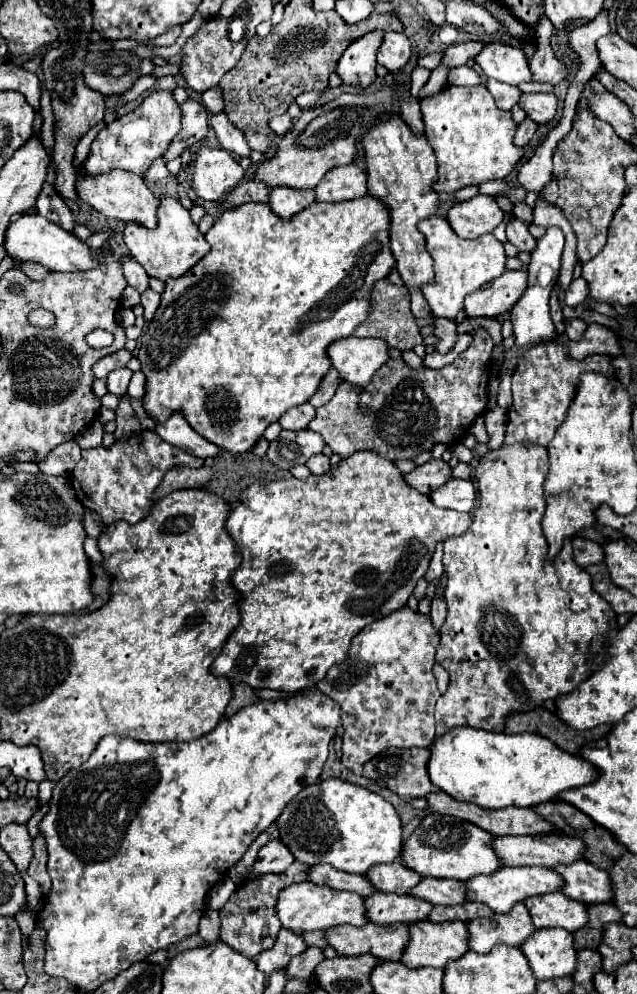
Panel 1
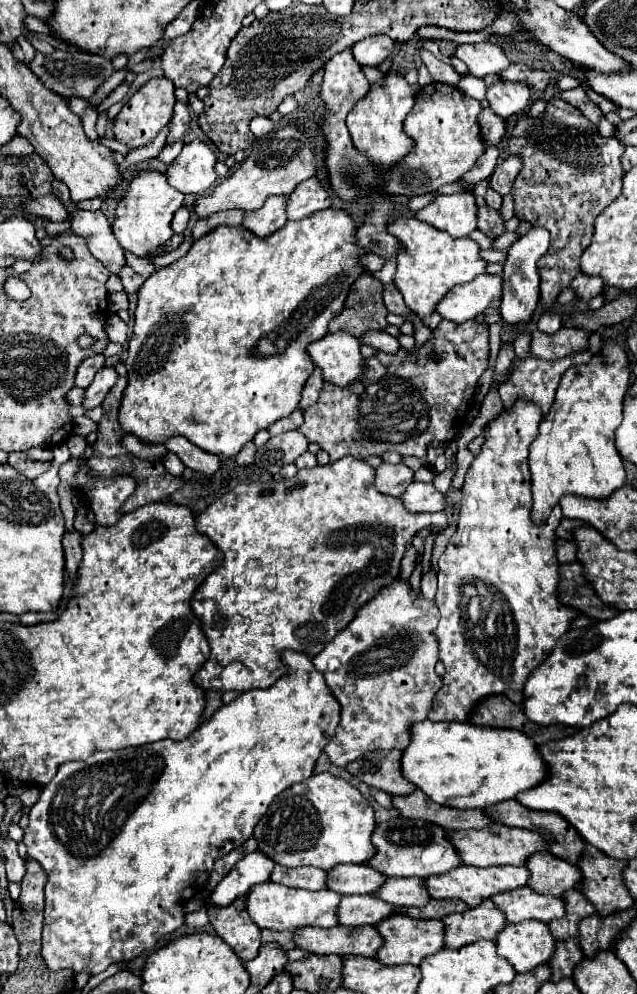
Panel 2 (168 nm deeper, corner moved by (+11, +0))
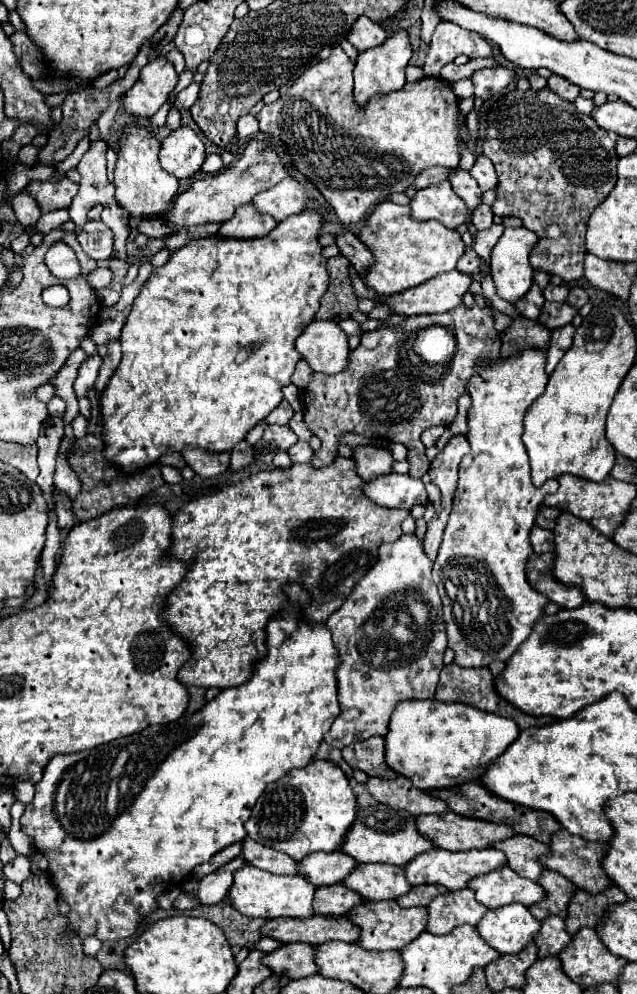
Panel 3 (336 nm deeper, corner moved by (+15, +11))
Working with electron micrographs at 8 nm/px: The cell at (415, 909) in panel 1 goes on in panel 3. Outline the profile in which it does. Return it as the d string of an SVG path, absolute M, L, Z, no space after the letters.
M336 883L328 887L316 887L312 909L314 909L314 915L340 917L340 915L346 915L358 903L360 903L358 893L352 893L342 883Z

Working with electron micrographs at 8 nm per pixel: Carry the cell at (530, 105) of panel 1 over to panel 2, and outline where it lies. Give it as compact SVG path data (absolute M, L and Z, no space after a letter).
M498 82L490 86L486 98L490 100L490 108L502 118L522 114L522 110L526 110L532 104L530 88L526 84L516 82Z

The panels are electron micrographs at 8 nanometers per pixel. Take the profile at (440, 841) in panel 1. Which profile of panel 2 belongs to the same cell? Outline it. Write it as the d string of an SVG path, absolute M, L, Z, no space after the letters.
M398 816L388 822L382 822L374 830L374 846L376 854L368 864L386 876L430 878L446 874L462 864L458 850L448 838L448 830L426 820L404 820L402 816Z

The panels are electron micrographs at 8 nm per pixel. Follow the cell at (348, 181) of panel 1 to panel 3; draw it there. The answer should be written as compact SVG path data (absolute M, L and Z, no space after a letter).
M290 177L282 179L278 185L274 185L268 191L258 193L252 199L252 205L256 207L258 213L270 215L276 221L282 221L282 219L286 219L290 215L300 213L304 203L306 203L304 187L298 181L290 179Z

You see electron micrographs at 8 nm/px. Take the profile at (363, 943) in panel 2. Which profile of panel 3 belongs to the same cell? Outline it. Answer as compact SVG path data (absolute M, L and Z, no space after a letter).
M312 915L306 919L268 919L260 933L280 943L302 941L308 945L320 945L332 939L354 943L358 941L360 929L346 921L346 917Z

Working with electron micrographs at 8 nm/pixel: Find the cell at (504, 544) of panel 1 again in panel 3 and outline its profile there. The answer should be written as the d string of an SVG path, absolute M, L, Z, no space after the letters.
M524 349L520 355L484 365L468 381L472 399L468 443L472 451L460 461L452 513L432 571L442 597L448 647L456 653L456 665L488 667L496 659L508 661L530 635L548 601L528 587L524 573L526 559L532 553L530 529L538 507L548 493L558 490L556 479L546 481L542 487L532 485L522 443L524 413L548 383L544 363L546 349Z

